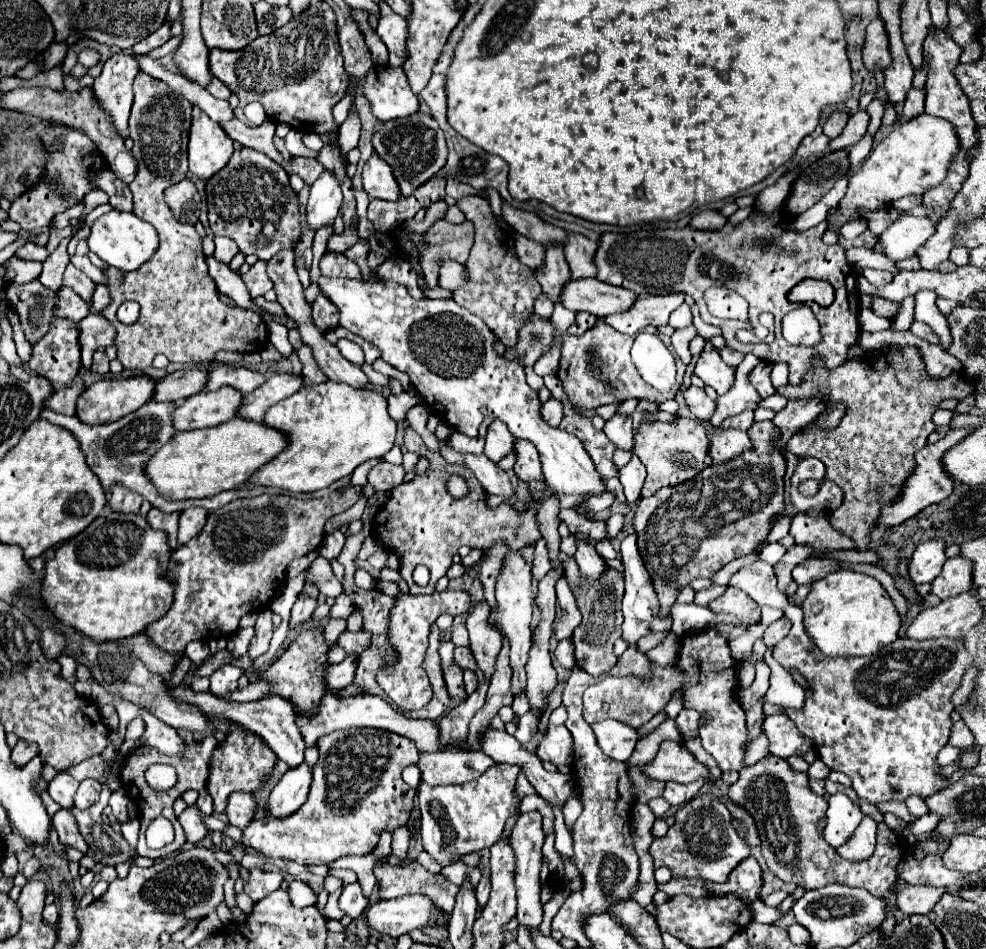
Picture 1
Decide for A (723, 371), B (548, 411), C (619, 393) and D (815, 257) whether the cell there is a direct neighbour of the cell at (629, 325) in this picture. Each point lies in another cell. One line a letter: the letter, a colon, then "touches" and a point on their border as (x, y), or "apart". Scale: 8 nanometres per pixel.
A: apart
B: apart
C: touches (616, 329)
D: touches (662, 295)

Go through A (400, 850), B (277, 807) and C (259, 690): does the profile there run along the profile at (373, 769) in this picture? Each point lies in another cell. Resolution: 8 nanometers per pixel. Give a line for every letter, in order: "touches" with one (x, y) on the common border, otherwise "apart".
A: touches (399, 827)
B: touches (301, 806)
C: apart

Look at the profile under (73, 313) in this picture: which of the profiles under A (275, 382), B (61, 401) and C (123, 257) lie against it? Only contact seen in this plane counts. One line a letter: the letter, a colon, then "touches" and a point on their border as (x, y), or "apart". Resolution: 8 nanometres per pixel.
A: apart
B: apart
C: apart

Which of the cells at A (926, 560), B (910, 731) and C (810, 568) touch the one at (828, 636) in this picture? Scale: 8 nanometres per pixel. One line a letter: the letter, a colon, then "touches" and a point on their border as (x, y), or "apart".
A: apart
B: touches (837, 656)
C: touches (826, 575)

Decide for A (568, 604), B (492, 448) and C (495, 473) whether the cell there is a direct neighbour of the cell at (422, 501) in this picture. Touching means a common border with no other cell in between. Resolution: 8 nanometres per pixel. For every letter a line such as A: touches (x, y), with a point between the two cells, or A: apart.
A: apart
B: apart
C: touches (476, 478)

